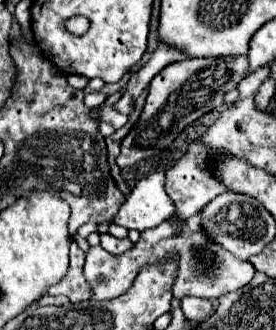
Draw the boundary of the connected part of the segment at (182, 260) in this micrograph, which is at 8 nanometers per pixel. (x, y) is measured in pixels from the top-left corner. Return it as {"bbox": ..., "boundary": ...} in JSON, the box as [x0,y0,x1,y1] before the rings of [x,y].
{"bbox":[83,213,255,301],"boundary":[[[201,213],[185,221],[179,221],[177,217],[169,217],[167,221],[163,221],[153,229],[145,229],[141,233],[141,239],[135,243],[135,247],[123,255],[111,255],[103,247],[91,247],[85,259],[83,275],[91,287],[91,299],[109,301],[125,293],[129,285],[133,285],[137,273],[143,267],[165,265],[171,259],[177,259],[177,275],[173,283],[173,297],[177,299],[195,295],[215,301],[229,291],[241,289],[255,275],[255,267],[249,261],[241,261],[233,257],[233,253],[229,253],[225,247],[221,247],[217,241],[213,241],[207,235],[207,231],[201,225]]]}

